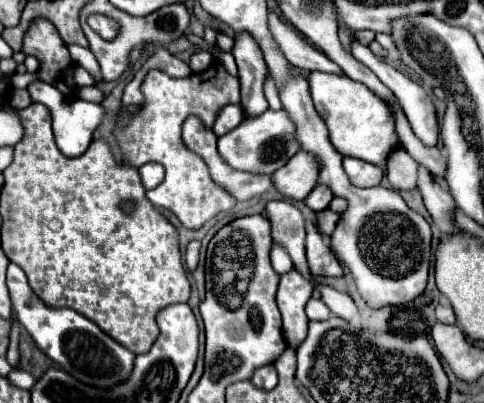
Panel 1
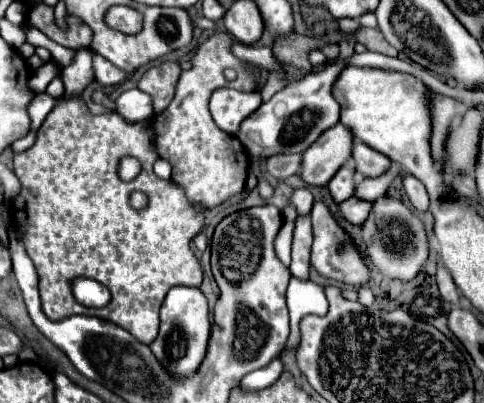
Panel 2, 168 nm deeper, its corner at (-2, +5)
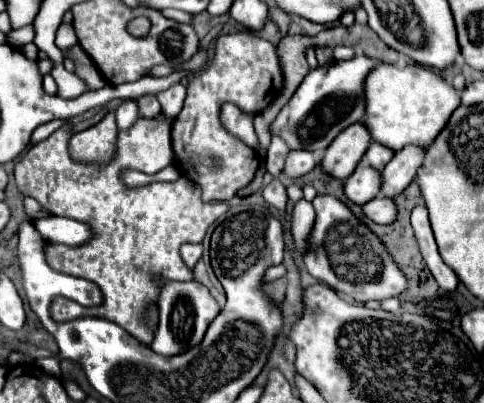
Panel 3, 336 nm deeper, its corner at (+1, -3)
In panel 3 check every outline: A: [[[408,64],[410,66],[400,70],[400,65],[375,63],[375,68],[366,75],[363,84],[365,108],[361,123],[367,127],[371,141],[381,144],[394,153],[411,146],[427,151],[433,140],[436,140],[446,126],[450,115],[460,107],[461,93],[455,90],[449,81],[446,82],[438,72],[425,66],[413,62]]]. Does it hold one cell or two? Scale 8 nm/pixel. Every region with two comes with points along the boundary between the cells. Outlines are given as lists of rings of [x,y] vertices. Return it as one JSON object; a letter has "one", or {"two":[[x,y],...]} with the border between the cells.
{"A":"one"}

